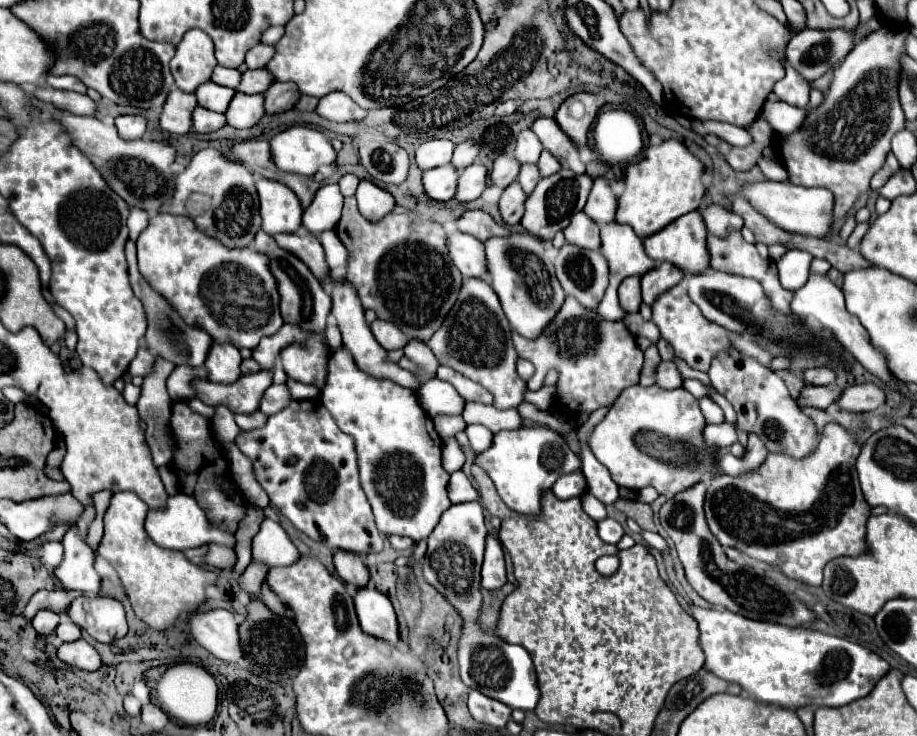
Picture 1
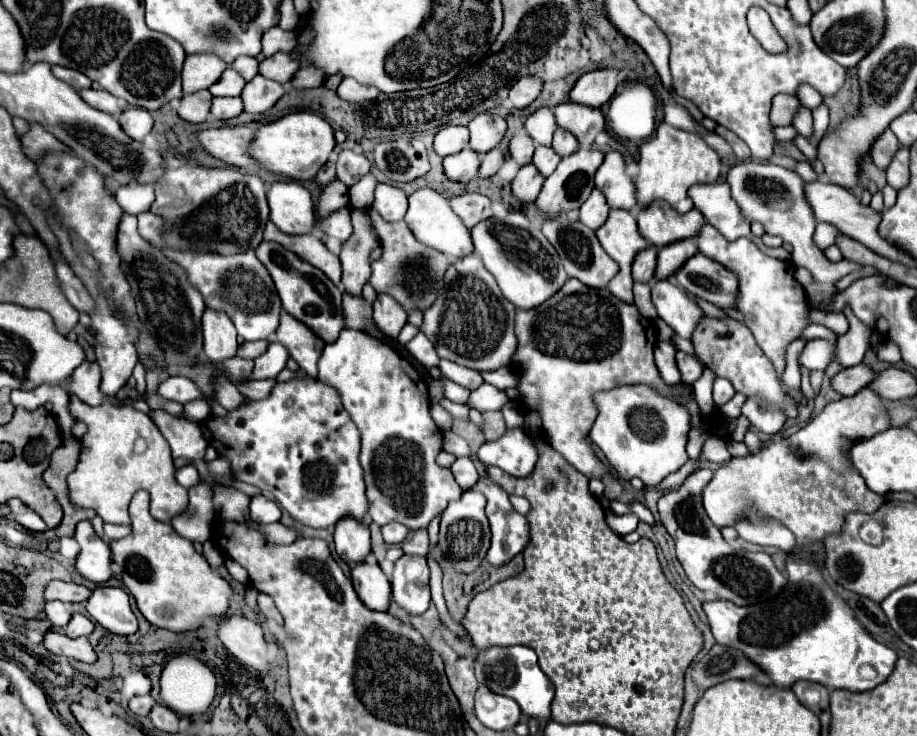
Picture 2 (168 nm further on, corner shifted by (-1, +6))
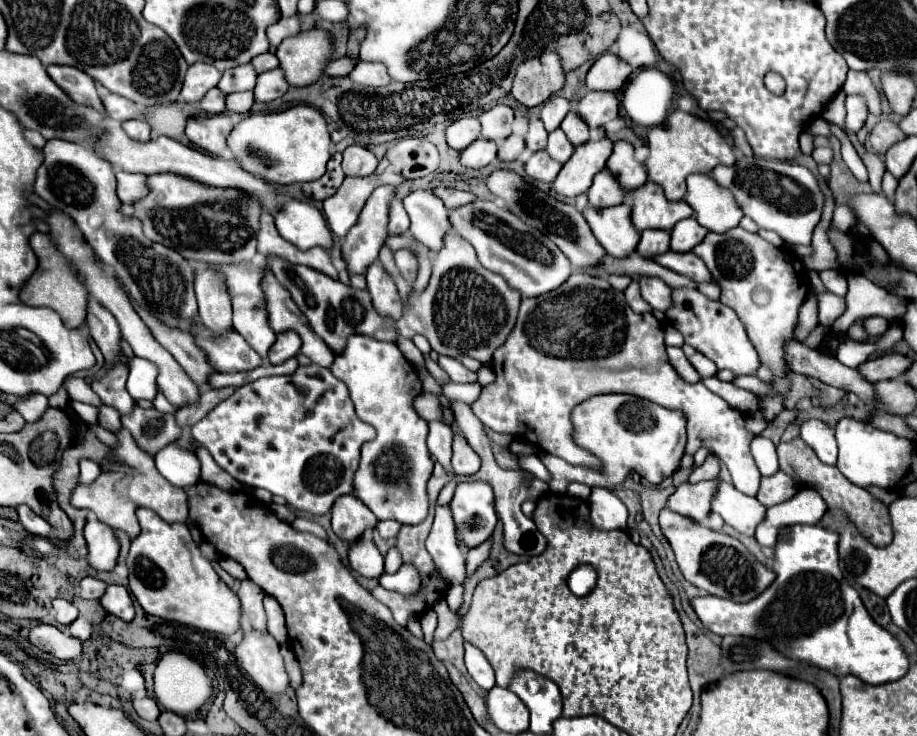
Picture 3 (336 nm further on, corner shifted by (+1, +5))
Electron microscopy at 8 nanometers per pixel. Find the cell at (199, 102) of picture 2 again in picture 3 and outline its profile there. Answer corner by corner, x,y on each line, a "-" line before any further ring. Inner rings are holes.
211,89
207,91
207,95
199,101
197,105
203,113
207,115
217,115
221,111
225,111
225,95
219,89

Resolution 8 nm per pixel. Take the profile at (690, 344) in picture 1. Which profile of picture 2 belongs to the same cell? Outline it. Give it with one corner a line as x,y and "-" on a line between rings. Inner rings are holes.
657,280
651,284
651,300
661,320
665,320
681,338
691,338
703,312
687,298
681,286
669,280

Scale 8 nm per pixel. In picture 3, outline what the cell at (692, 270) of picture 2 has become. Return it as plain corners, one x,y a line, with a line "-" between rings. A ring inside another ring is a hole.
667,251
665,255
659,255
655,261
659,265
663,265
663,267
675,271
675,273
679,273
679,275
689,277
695,285
715,281
713,275
709,275
709,269
705,267
705,263
701,263
701,259
697,255
693,255
693,251
689,251
689,253

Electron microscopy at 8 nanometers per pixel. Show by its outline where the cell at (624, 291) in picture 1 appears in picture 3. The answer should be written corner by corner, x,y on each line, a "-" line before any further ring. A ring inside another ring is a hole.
643,231
641,241
637,245
637,253
643,259
653,259
657,255
663,255
669,251
669,231

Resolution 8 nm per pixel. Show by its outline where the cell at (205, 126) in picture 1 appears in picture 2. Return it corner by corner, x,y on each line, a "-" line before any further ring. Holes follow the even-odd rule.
241,96
235,98
213,98
213,106
211,106
211,114
217,120
229,120
235,118
243,112
243,102

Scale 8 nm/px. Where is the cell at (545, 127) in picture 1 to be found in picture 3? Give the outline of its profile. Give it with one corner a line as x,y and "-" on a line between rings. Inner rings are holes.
591,91
577,103
575,113
587,123
589,129
601,127
601,125
605,125
607,121
611,121
619,115
617,93

